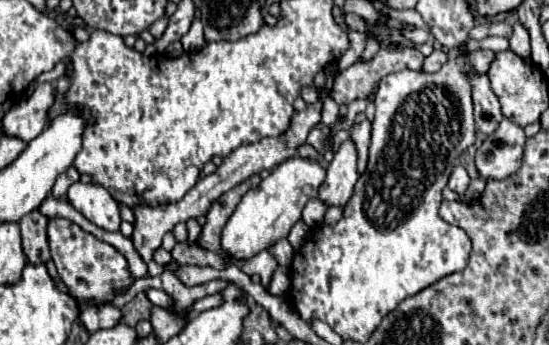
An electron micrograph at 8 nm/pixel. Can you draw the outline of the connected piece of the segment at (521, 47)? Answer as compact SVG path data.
M514 21L514 35L510 37L510 49L512 49L516 55L524 57L524 59L530 55L528 33L526 33L526 29L524 29L518 21Z

